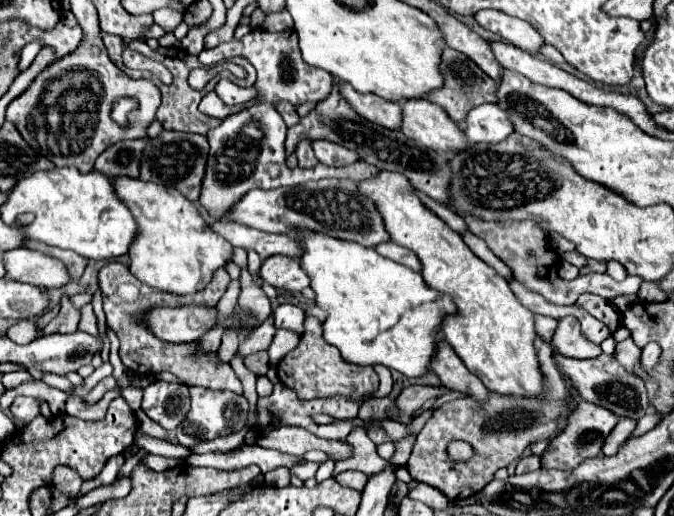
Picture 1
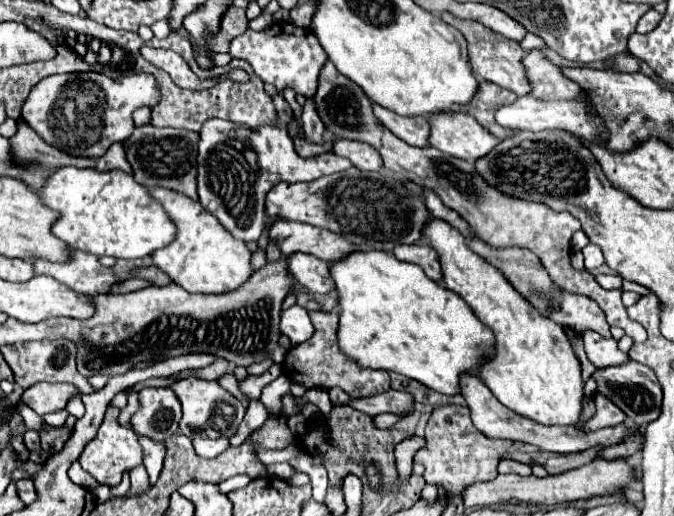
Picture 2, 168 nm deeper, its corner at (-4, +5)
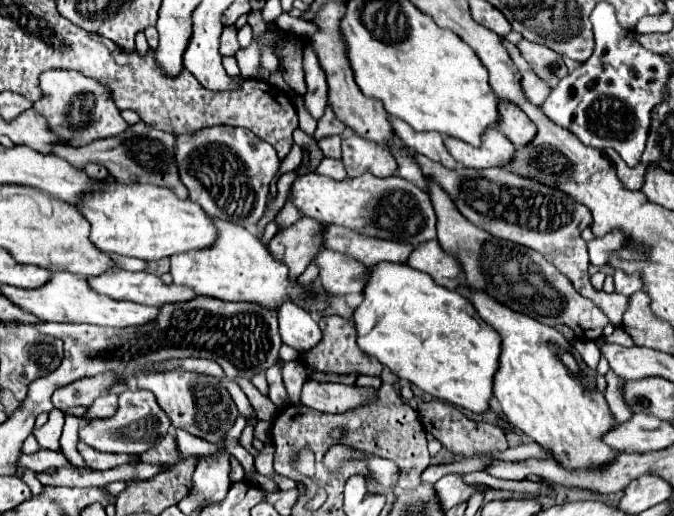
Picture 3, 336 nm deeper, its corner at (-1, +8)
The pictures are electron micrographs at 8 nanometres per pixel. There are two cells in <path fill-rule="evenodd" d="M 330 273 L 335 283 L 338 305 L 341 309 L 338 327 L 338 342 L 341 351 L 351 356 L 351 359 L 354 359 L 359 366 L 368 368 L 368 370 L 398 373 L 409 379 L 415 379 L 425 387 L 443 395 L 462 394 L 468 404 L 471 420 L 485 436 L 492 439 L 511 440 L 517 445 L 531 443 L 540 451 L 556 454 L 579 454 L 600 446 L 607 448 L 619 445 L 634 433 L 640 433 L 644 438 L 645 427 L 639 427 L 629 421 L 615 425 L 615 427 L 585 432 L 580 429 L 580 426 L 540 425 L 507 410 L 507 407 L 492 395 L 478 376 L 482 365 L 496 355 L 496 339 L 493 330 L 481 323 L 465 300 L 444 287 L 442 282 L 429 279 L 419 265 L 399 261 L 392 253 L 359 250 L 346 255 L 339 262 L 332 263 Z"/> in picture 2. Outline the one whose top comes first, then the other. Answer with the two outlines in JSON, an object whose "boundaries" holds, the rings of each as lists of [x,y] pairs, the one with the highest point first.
{"boundaries":[[[[359,250],[332,263],[330,273],[341,309],[339,348],[361,367],[398,373],[437,393],[454,396],[461,394],[460,378],[463,374],[478,376],[482,365],[496,355],[493,330],[481,323],[465,300],[444,287],[442,282],[429,279],[419,265],[399,261],[392,253]]],[[[463,374],[460,378],[461,394],[468,404],[471,414],[471,420],[475,427],[484,433],[485,436],[492,439],[507,439],[514,441],[517,445],[522,443],[531,443],[543,452],[556,454],[579,454],[582,451],[592,450],[596,447],[611,447],[619,445],[625,439],[631,437],[634,433],[640,433],[645,436],[645,427],[639,427],[629,421],[623,422],[615,427],[597,429],[597,431],[585,432],[580,426],[544,426],[534,423],[531,419],[523,418],[520,415],[507,410],[507,407],[492,395],[489,388],[483,384],[479,376]]]]}

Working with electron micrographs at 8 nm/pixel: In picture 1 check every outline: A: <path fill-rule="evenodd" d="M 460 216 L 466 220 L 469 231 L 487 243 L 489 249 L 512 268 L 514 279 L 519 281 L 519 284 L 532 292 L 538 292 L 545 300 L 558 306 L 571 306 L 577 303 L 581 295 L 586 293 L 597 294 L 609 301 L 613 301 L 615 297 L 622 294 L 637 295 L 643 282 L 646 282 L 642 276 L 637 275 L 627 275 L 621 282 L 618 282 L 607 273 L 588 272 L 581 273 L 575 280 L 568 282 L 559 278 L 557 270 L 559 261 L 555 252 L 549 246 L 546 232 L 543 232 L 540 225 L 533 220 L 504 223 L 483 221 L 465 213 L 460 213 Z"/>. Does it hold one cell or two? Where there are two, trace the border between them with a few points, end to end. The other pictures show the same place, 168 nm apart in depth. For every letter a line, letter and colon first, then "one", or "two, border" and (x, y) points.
A: one

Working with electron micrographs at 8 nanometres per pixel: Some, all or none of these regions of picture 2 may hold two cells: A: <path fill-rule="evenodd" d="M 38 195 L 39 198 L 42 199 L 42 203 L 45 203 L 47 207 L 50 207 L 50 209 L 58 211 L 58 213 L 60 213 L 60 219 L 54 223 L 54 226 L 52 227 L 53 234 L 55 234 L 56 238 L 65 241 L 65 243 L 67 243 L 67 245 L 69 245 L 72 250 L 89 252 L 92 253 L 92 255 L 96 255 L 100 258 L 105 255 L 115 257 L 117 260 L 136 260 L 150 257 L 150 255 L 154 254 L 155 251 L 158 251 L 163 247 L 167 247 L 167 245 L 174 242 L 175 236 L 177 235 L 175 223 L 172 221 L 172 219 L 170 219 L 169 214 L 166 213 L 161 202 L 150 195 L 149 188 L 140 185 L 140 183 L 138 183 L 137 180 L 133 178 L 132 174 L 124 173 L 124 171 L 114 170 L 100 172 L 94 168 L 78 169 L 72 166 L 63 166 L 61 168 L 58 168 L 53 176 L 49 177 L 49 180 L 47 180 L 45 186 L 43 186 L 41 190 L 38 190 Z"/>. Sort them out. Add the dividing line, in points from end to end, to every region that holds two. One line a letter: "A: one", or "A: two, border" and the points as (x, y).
A: one

